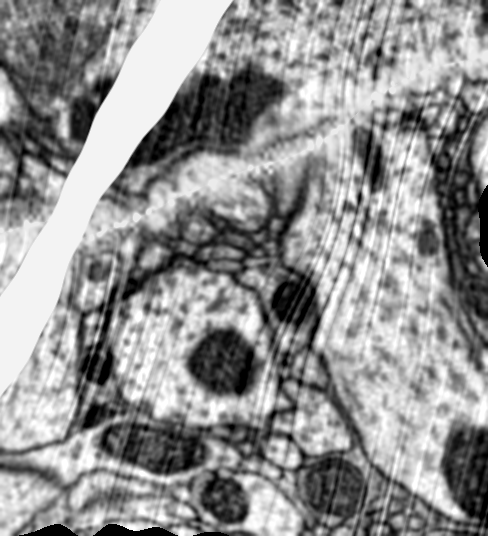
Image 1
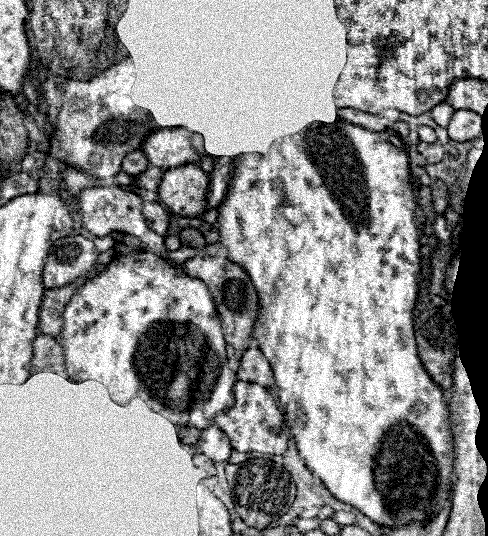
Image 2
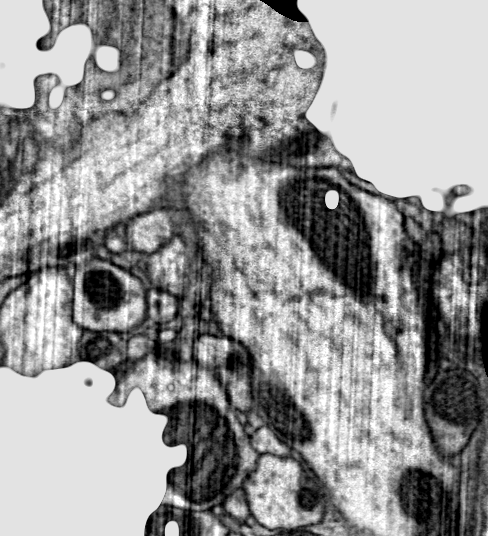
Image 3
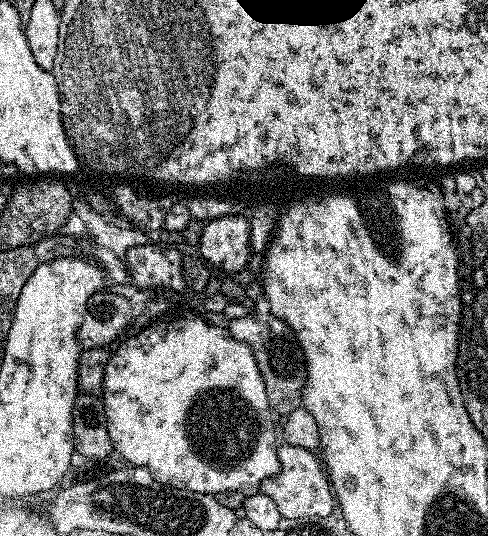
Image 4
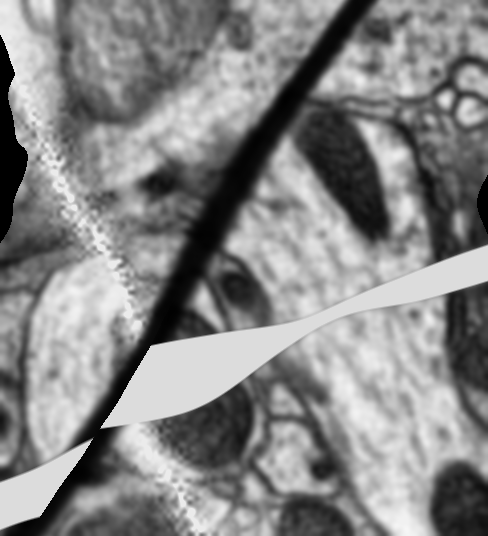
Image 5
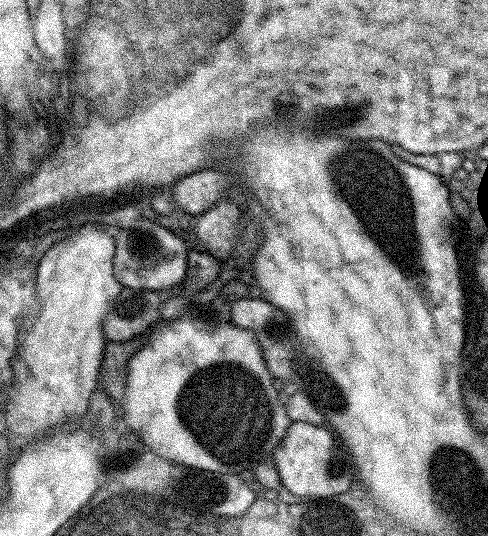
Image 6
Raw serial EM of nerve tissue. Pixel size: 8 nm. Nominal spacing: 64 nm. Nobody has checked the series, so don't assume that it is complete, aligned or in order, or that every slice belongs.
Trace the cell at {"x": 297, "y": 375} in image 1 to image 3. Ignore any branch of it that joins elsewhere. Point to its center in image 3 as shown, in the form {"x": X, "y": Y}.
{"x": 265, "y": 441}

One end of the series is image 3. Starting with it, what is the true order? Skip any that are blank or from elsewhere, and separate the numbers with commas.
3, 6, 5, 2, 4, 1

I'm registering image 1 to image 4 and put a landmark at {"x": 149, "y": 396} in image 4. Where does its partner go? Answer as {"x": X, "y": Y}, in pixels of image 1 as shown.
{"x": 150, "y": 342}

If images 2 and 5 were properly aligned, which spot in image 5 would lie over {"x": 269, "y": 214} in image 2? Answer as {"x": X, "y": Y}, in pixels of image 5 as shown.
{"x": 269, "y": 212}

